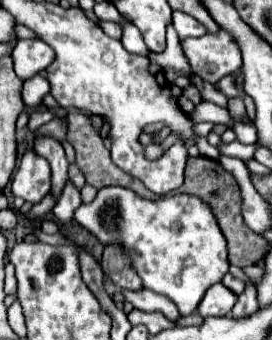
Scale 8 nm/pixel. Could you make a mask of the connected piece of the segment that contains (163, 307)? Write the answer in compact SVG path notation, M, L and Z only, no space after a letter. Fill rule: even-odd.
M140 289L140 291L122 291L122 295L140 311L160 311L164 313L170 321L178 321L180 313L174 307L174 303L170 303L170 299L166 299L164 295Z

